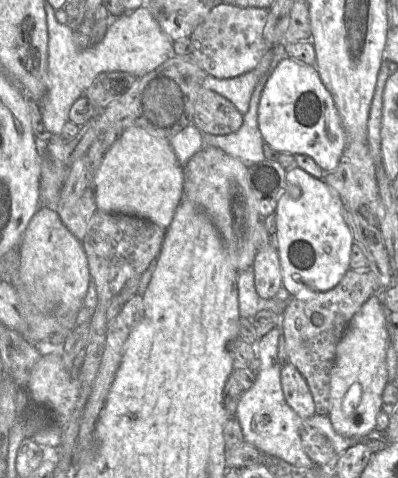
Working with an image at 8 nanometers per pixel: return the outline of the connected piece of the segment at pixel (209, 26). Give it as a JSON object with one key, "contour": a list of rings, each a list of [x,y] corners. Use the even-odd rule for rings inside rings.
{"contour":[[[218,1],[206,22],[199,25],[192,36],[193,59],[207,75],[216,78],[234,78],[253,70],[271,45],[265,36],[269,10],[258,7],[240,7]]]}

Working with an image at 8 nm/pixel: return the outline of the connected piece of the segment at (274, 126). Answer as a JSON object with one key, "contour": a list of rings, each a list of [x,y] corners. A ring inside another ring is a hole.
{"contour":[[[287,57],[281,60],[263,89],[258,106],[258,127],[265,143],[280,153],[310,156],[322,170],[335,169],[348,145],[341,118],[331,93],[321,81],[314,64],[306,64],[298,59]]]}

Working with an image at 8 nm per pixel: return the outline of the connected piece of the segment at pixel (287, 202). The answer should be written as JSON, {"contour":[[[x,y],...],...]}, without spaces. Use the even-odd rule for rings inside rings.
{"contour":[[[301,168],[287,169],[286,186],[275,210],[277,251],[280,260],[283,287],[291,297],[297,299],[311,298],[320,292],[334,288],[349,270],[350,252],[353,245],[351,228],[342,214],[342,201],[325,183]],[[288,186],[297,186],[301,190],[299,199],[294,199],[288,192]]]}

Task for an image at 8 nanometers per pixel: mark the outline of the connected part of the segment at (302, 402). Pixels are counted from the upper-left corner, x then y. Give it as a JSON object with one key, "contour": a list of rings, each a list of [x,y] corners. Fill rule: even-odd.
{"contour":[[[294,365],[281,368],[281,386],[287,404],[302,418],[315,415],[315,405],[308,384]]]}

